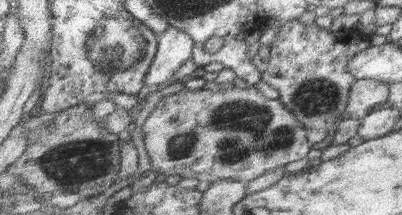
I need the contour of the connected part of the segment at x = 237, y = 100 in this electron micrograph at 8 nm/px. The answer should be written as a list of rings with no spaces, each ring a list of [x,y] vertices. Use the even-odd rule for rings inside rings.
[[[229,87],[216,92],[207,89],[184,89],[162,97],[142,125],[144,147],[155,171],[165,176],[178,175],[209,183],[221,180],[248,182],[285,167],[288,163],[307,158],[312,144],[307,141],[307,128],[287,110],[280,99],[267,99],[255,87]]]

